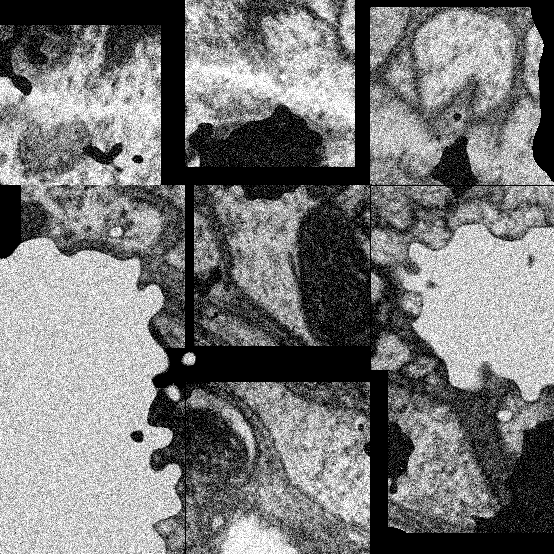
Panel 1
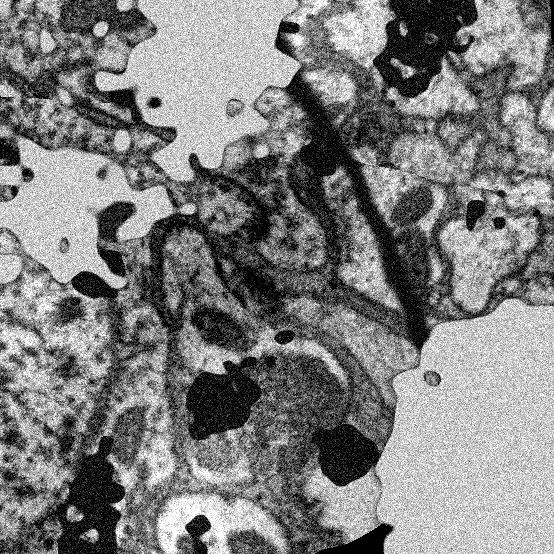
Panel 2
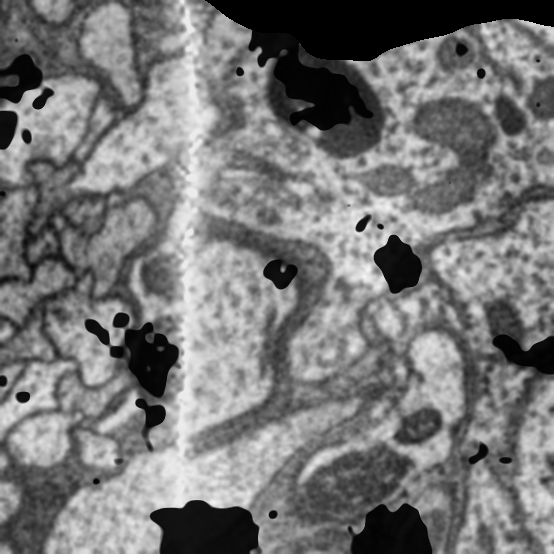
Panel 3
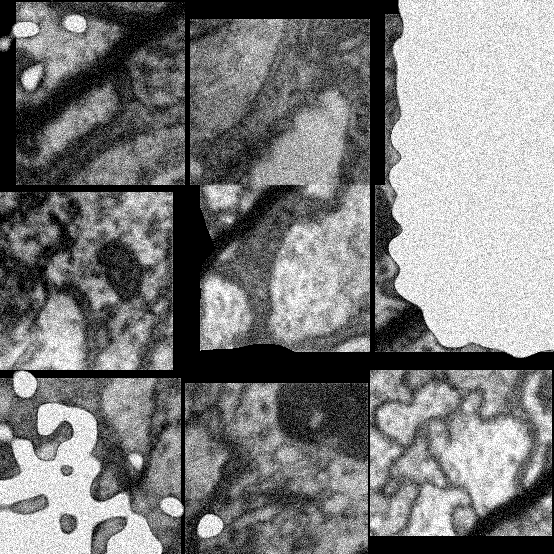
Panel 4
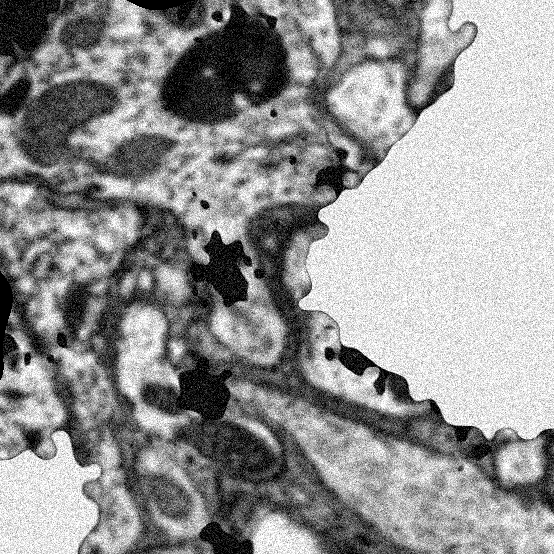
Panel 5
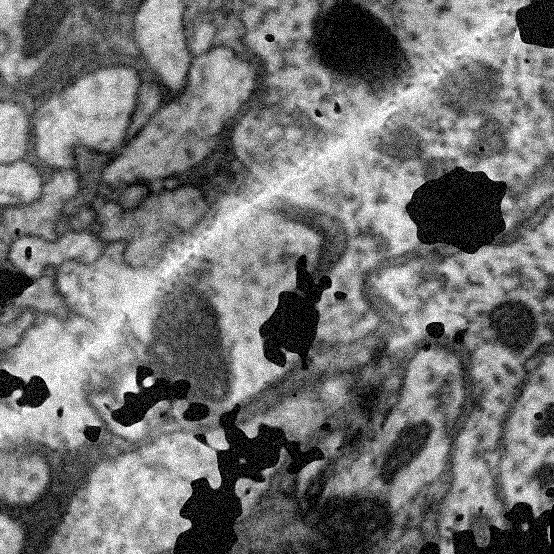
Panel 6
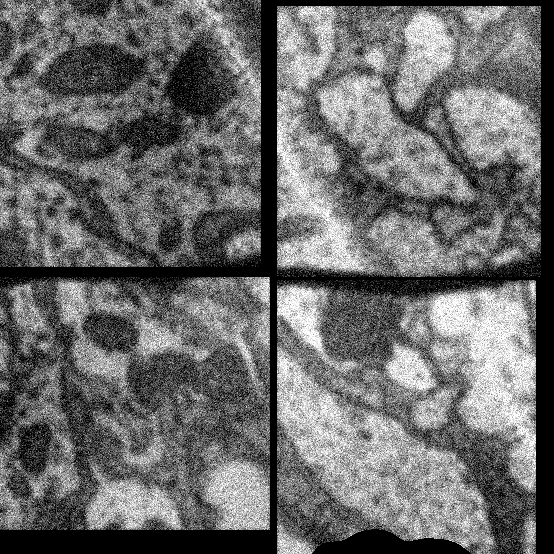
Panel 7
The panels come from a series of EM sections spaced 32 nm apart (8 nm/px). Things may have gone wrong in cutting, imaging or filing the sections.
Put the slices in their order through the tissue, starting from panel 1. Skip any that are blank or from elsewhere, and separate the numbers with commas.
1, 6, 2, 7, 4, 3, 5

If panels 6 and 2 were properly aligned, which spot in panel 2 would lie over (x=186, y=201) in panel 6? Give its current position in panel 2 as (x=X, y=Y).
(x=406, y=150)

